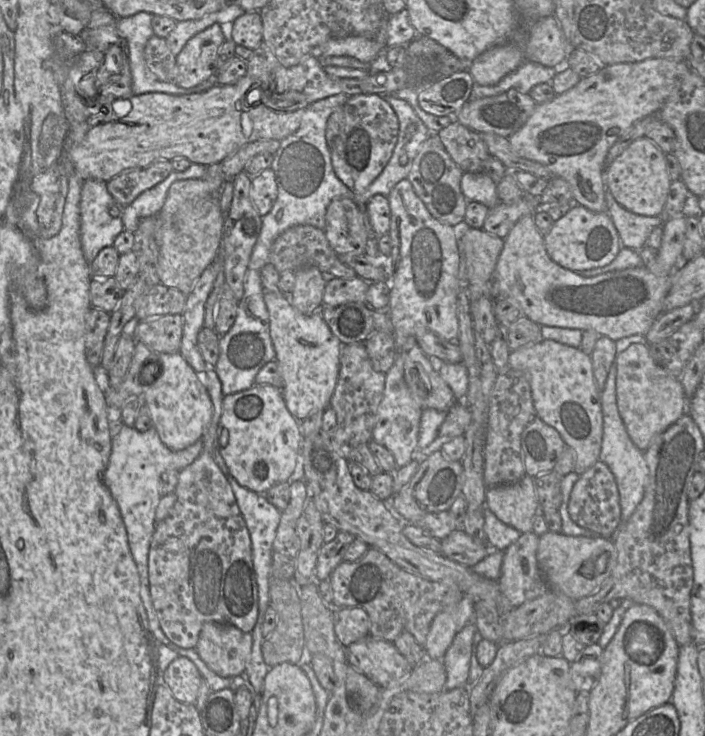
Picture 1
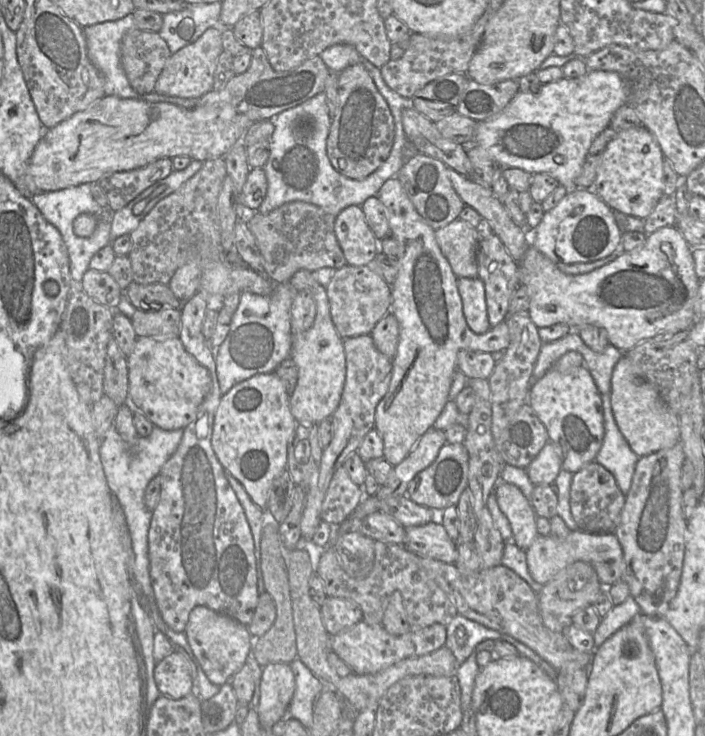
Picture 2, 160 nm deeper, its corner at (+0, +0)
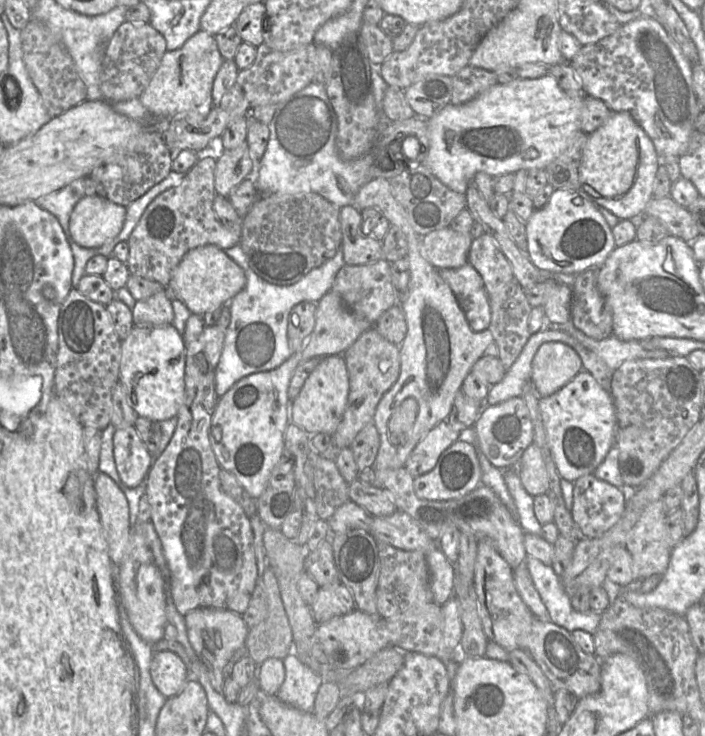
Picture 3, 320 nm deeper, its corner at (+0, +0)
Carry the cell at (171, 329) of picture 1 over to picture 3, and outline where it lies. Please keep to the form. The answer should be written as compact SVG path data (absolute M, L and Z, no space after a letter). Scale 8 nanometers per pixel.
M166 289L136 301L132 315L134 326L140 328L153 329L160 325L172 324L174 310Z

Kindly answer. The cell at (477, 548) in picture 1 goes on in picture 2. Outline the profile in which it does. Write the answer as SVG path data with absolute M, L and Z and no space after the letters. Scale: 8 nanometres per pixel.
M441 523L405 527L404 546L420 558L432 558L455 564L458 559L457 542L447 534Z

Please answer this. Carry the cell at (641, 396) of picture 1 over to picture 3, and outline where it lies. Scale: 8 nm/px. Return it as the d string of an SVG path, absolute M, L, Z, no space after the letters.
M584 369L581 370L574 378L572 378L567 384L565 384L555 393L546 397L540 397L539 409L546 432L547 442L553 456L553 460L555 462L560 477L563 479L574 482L582 476L594 473L595 469L598 467L598 465L603 461L603 459L607 455L611 446L613 444L616 444L616 412L611 394L610 392L606 391L601 387L601 385L595 380L595 378L591 375L591 373L589 373Z

